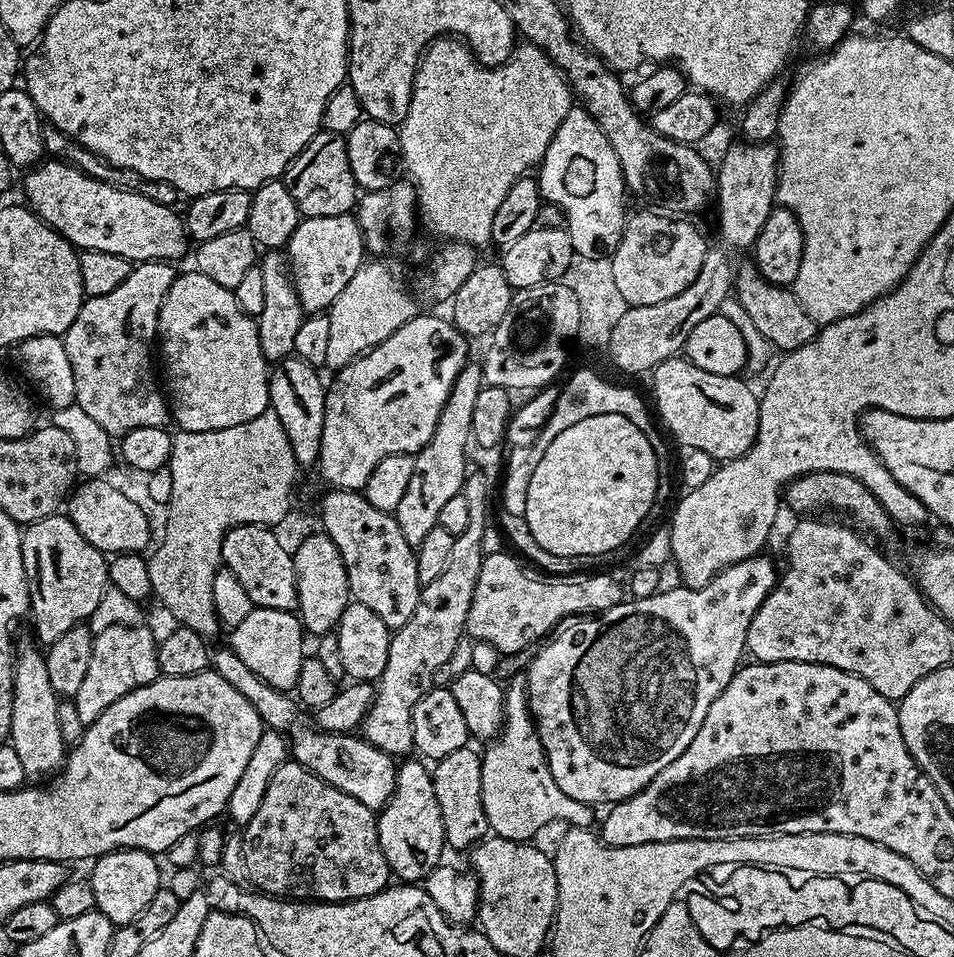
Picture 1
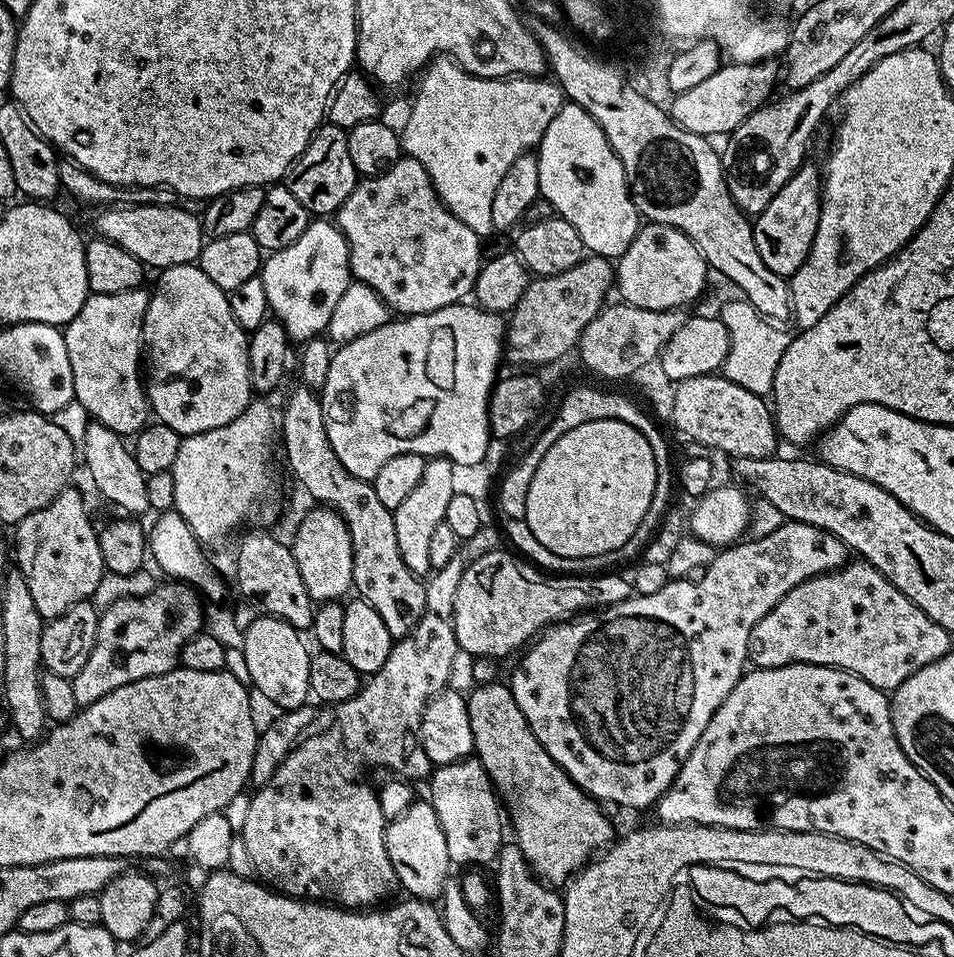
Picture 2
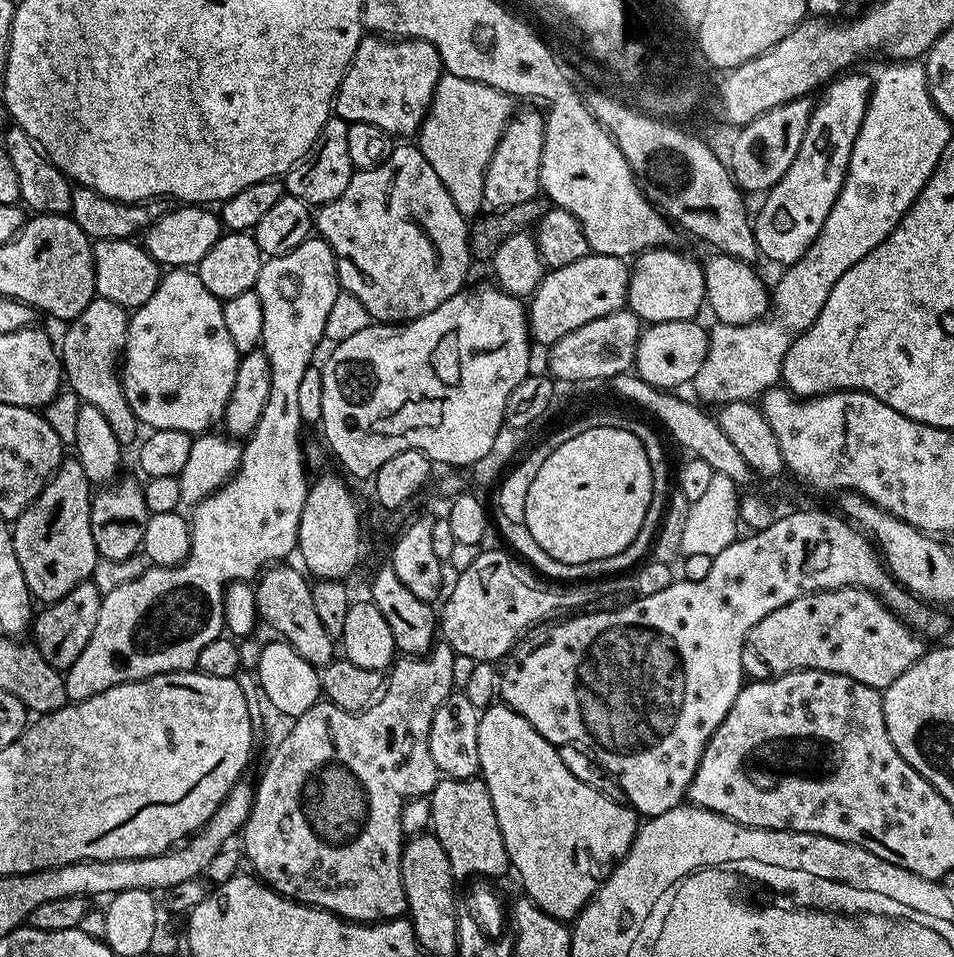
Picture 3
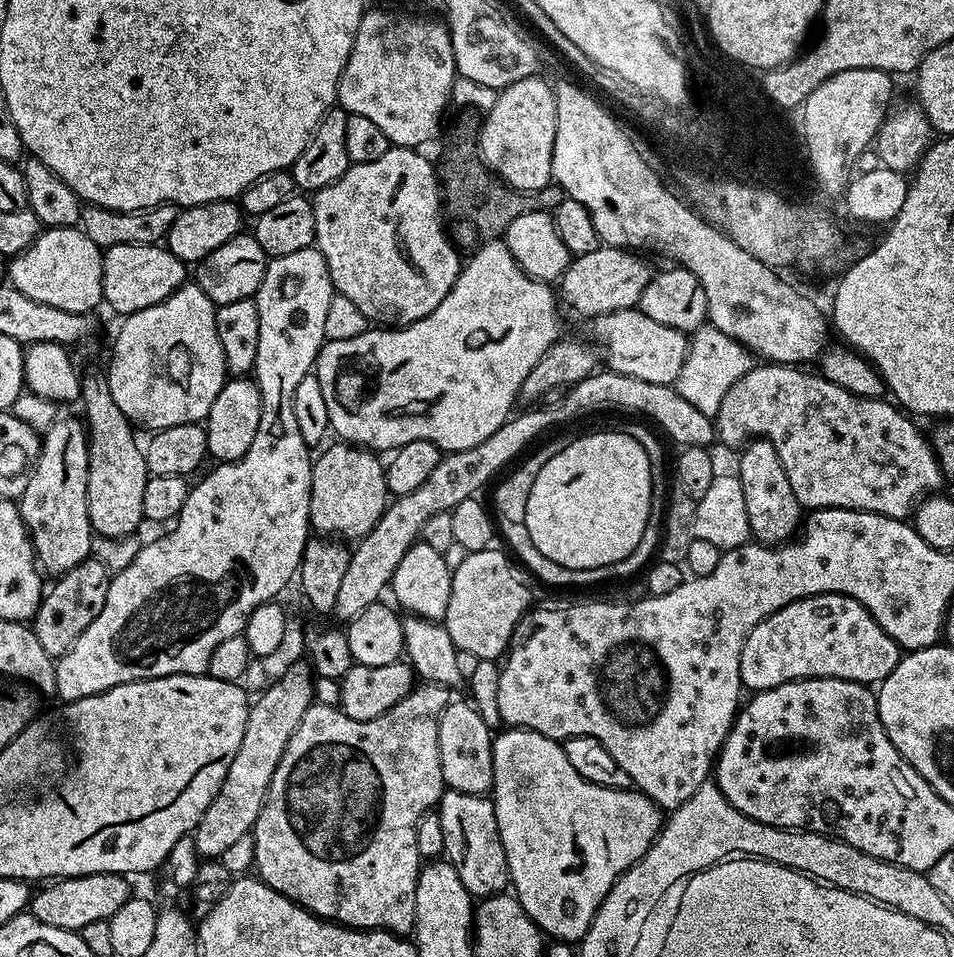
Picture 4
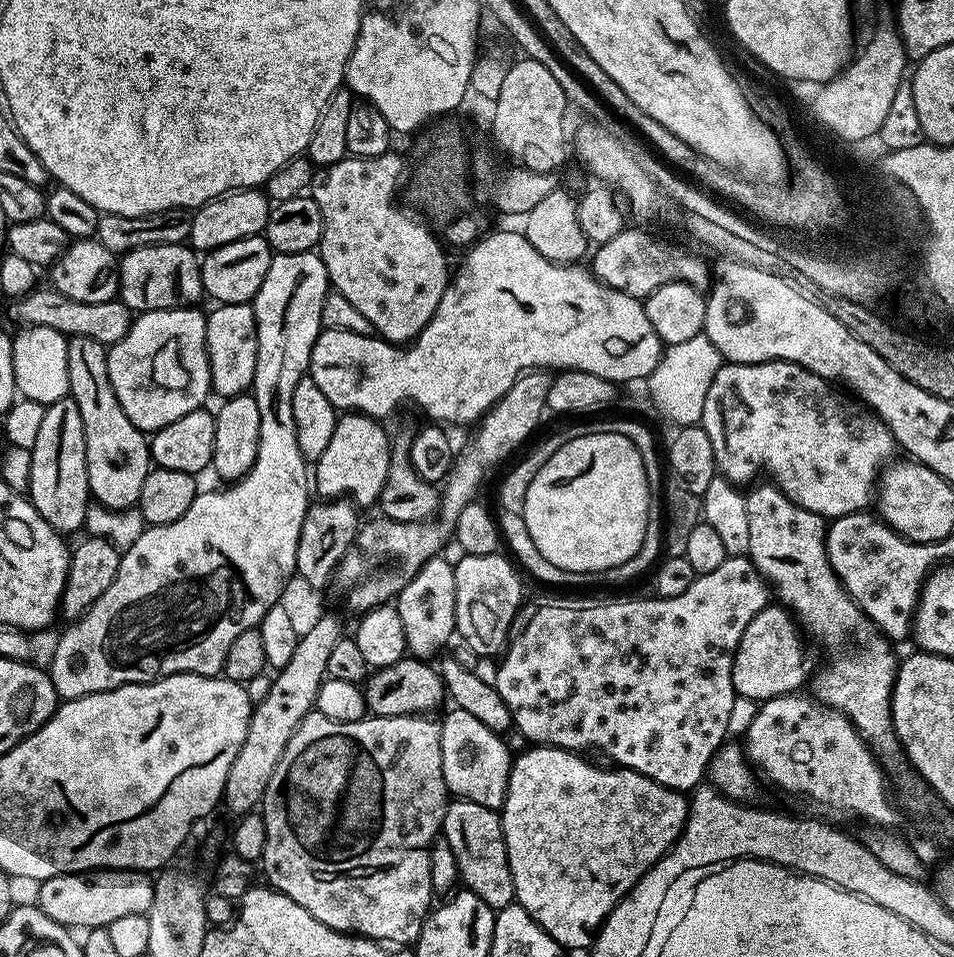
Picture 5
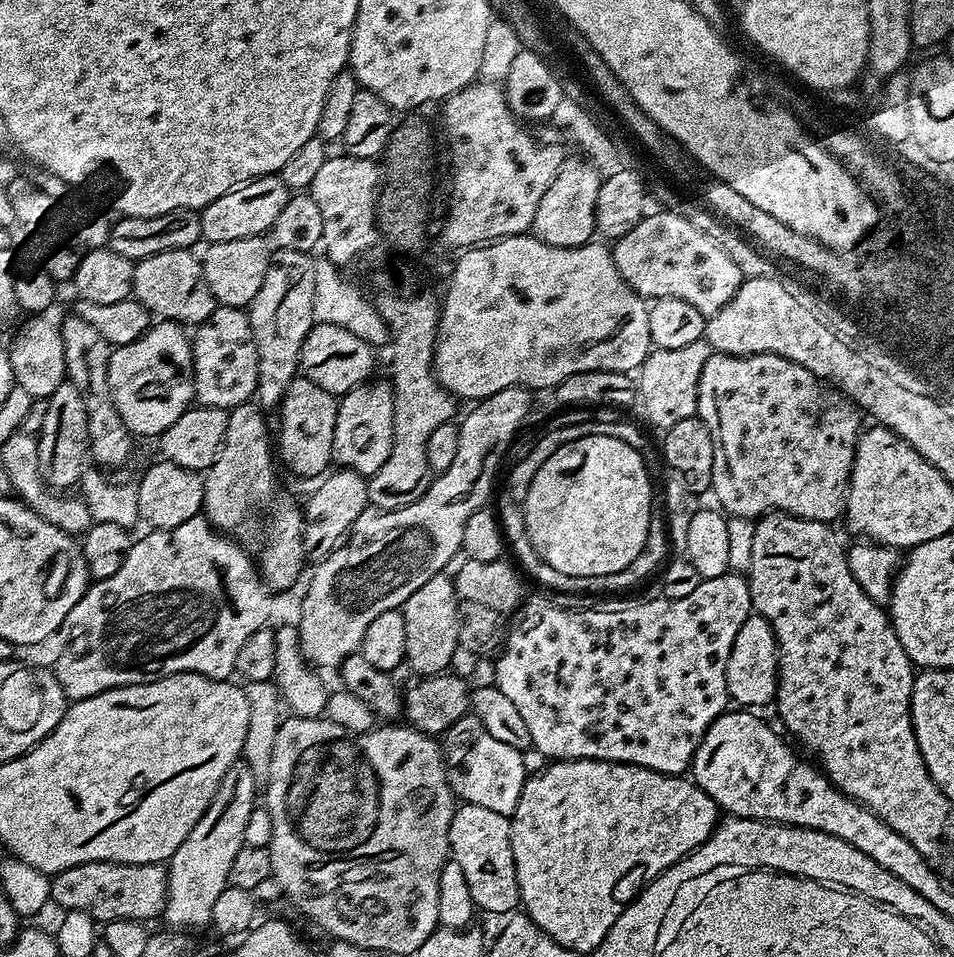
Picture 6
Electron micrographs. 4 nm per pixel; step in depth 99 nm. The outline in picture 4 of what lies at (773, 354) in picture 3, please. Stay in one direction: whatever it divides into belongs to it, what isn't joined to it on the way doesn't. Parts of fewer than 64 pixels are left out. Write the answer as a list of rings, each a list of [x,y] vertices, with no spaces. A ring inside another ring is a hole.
[[[706,322],[691,335],[686,362],[688,368],[682,366],[682,370],[684,376],[688,376],[688,380],[684,380],[684,388],[688,388],[688,402],[712,418],[730,386],[754,366],[754,356],[739,342]]]

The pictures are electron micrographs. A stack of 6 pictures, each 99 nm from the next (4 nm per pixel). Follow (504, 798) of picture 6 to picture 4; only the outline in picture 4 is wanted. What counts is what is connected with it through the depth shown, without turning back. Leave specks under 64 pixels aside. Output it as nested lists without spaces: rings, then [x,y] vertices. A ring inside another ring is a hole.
[[[449,702],[444,707],[438,722],[438,754],[442,762],[442,778],[451,791],[475,796],[491,793],[494,782],[493,735],[471,703]]]

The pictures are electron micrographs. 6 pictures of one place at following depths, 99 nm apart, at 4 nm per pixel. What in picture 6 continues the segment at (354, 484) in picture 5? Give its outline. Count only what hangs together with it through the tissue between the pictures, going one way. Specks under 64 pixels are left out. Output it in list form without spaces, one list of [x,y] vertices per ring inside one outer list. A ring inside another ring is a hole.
[[[368,387],[351,388],[339,397],[332,447],[333,457],[340,460],[343,467],[352,468],[365,478],[375,474],[382,462],[386,462],[394,438],[391,399],[387,395],[380,396],[378,389]]]

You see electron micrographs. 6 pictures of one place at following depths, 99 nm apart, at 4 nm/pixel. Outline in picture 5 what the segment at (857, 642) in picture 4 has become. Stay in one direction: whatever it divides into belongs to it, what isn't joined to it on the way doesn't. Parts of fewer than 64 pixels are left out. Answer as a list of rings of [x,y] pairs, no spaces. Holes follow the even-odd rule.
[[[769,606],[758,614],[754,614],[754,618],[750,618],[750,626],[746,626],[746,634],[742,634],[742,638],[738,642],[738,650],[734,654],[732,677],[737,697],[741,701],[763,702],[779,696],[799,693],[803,689],[800,687],[803,684],[805,687],[810,676],[803,639],[805,640],[805,637],[802,635],[800,625],[796,623],[787,608]]]

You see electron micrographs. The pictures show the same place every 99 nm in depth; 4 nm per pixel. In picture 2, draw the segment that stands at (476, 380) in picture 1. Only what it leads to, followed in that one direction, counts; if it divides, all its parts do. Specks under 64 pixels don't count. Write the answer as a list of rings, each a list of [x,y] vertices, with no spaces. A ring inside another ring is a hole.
[[[429,459],[422,470],[422,479],[418,481],[418,486],[414,486],[414,491],[402,501],[402,506],[395,508],[392,513],[402,562],[406,562],[413,574],[421,578],[427,577],[433,571],[430,566],[430,537],[434,535],[434,529],[444,522],[446,506],[457,491],[453,467],[451,460]]]

